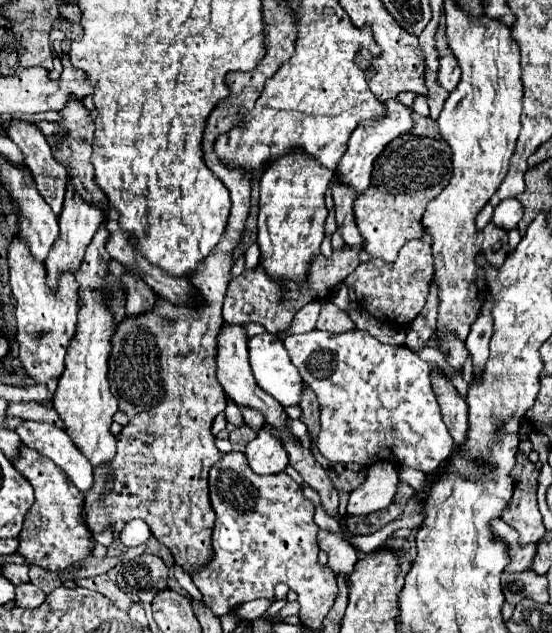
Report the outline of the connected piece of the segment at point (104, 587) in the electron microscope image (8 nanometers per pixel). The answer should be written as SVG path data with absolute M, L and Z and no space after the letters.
M97 575L97 577L89 577L89 579L83 579L83 577L75 577L73 579L79 587L85 587L85 589L91 589L91 591L97 591L101 595L105 595L107 599L111 599L119 609L125 609L133 603L107 575Z

